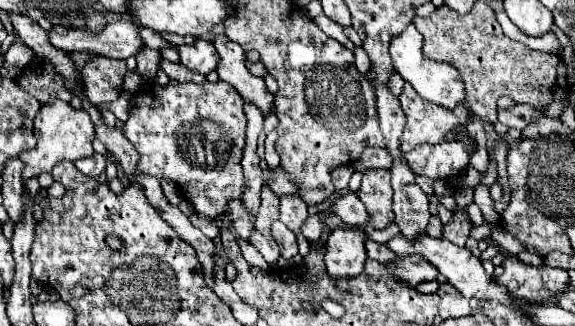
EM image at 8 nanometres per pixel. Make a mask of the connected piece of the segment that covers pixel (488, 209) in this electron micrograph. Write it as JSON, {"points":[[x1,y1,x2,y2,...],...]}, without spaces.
{"points":[[478,184,478,186,476,186,476,192,474,192,474,202,480,206,480,210,482,210,486,222,498,222,500,216,494,212,494,202,492,202,488,190,490,190,488,186]]}

